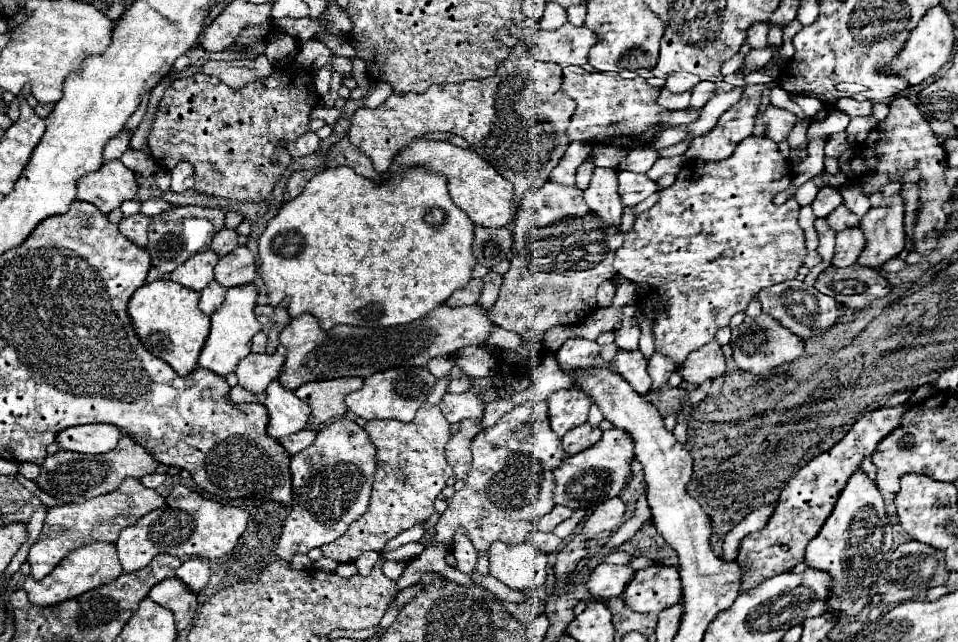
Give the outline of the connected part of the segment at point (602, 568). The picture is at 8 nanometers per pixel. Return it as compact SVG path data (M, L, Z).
M599 564L597 568L591 570L585 586L593 598L611 598L619 596L629 578L633 576L635 570L629 566L611 566L611 564Z

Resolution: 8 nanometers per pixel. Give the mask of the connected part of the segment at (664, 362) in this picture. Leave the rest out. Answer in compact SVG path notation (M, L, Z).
M655 352L655 354L649 358L647 370L649 370L649 376L651 376L651 380L653 380L653 392L667 384L669 374L671 374L675 368L677 368L677 364L675 364L673 360L665 358L663 354L657 354L657 352Z

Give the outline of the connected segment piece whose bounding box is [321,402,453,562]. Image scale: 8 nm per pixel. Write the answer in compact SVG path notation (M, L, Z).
M425 402L409 424L399 420L371 420L365 424L365 430L377 448L377 474L371 502L367 514L355 520L343 536L321 546L323 556L335 562L355 562L367 550L381 552L387 540L419 522L425 522L433 514L435 498L453 476L445 460L445 444L451 438L451 430L439 406Z

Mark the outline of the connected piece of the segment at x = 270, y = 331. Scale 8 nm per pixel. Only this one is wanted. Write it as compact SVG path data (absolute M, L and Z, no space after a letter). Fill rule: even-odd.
M257 306L255 308L255 316L259 320L259 324L263 326L263 332L267 334L269 342L267 342L267 352L273 354L279 346L279 332L291 322L287 310L283 306Z

